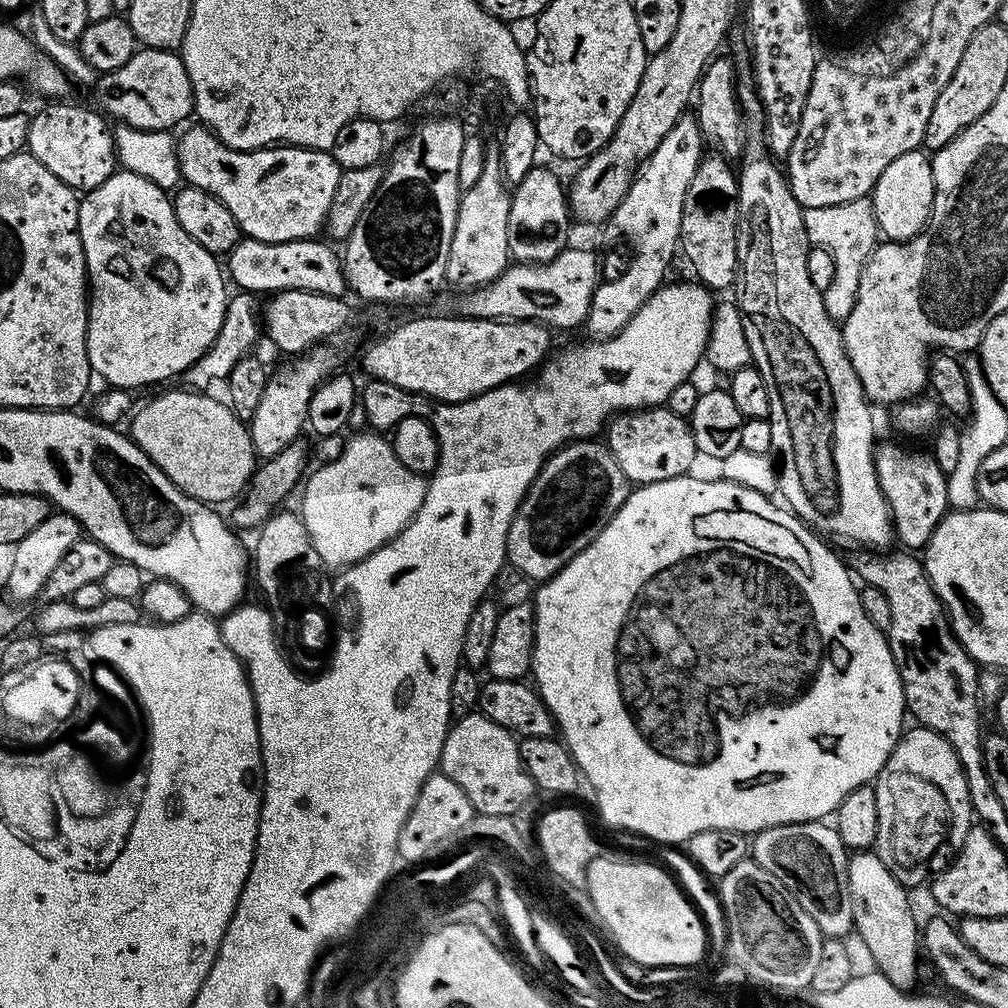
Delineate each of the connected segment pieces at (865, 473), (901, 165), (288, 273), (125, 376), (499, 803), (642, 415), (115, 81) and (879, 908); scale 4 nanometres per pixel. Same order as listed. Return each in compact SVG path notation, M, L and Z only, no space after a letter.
M763 135L747 137L743 160L744 165L738 168L740 217L736 223L736 241L738 276L742 284L744 280L744 289L740 292L738 307L744 319L752 364L762 374L770 394L767 419L770 422L771 455L774 457L779 495L784 495L783 503L817 533L833 536L836 540L849 540L852 544L869 544L872 550L887 549L887 544L893 543L894 529L892 511L876 477L873 409L844 349L841 325L826 314L824 294L818 291L814 282L810 282L810 274L806 270L810 245L804 209L788 187L781 165L779 168L770 155Z
M917 150L902 154L902 158L894 158L894 162L882 170L882 178L878 178L870 197L876 226L883 239L888 242L903 242L912 240L919 232L925 231L932 214L935 189L932 162L923 151Z
M241 238L234 245L232 251L226 256L226 272L237 285L237 289L253 294L275 294L286 290L306 290L317 292L327 296L343 297L346 292L346 281L344 279L344 266L341 257L331 248L331 243L323 244L323 239L313 238L310 240L291 240L290 242L262 242L261 240L250 240Z
M117 170L113 172L102 186L91 188L83 193L78 210L78 226L80 227L80 237L82 238L82 250L84 251L84 267L86 269L86 279L90 285L90 299L88 301L88 357L93 373L105 380L105 385L122 388L125 390L137 390L144 388L147 384L160 384L163 380L168 380L171 376L179 377L218 338L218 330L222 330L222 318L226 314L226 306L230 299L230 292L224 289L226 276L222 271L222 264L212 253L207 252L182 226L178 226L178 218L172 209L172 201L169 193L163 188L159 188L154 182L147 180L141 174L132 173L127 170Z
M480 710L459 717L449 727L438 768L450 782L462 786L462 794L470 798L473 813L482 816L515 817L515 812L534 793L532 779L520 757L517 737Z
M666 406L619 413L608 421L607 432L606 443L614 462L618 462L622 474L636 486L688 475L690 462L697 452L691 423Z
M141 47L130 58L130 62L126 62L126 66L103 73L95 81L95 88L96 100L101 104L99 107L113 121L140 131L172 130L175 124L183 125L183 120L188 115L191 117L196 107L194 90L190 74L186 74L184 57L179 51L166 48Z
M857 851L848 857L848 885L854 906L854 930L862 936L881 974L894 986L912 990L916 984L916 959L922 956L922 936L910 914L908 889L886 870L875 851Z

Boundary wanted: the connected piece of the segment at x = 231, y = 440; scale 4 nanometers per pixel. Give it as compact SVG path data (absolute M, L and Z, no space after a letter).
M179 390L164 392L153 398L149 404L135 409L131 417L130 435L133 442L157 464L187 496L203 500L212 506L220 506L223 500L235 501L248 487L258 467L258 457L252 450L252 435L248 433L245 421L237 418L223 399L215 400L200 390Z

